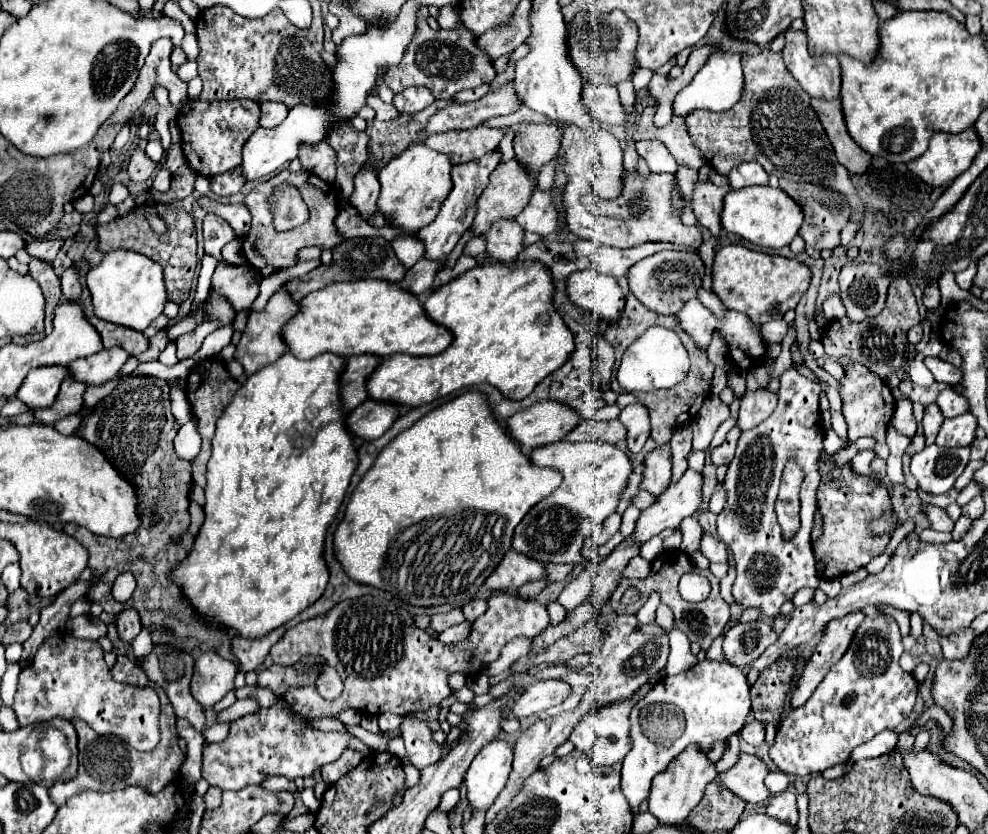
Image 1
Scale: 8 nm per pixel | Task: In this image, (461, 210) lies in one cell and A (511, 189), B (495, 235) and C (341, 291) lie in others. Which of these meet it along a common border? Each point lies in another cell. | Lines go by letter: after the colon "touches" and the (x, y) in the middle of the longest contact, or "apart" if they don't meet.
A: touches (481, 194)
B: apart
C: apart

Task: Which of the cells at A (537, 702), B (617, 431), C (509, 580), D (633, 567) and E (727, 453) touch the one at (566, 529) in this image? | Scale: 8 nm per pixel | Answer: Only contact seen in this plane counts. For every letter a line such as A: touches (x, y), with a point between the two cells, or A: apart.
A: apart
B: touches (607, 442)
C: touches (527, 556)
D: apart
E: apart

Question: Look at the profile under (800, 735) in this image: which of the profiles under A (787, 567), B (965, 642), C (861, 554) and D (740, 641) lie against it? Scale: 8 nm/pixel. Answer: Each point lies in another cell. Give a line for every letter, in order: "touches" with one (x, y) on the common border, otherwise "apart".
A: apart
B: apart
C: apart
D: apart

